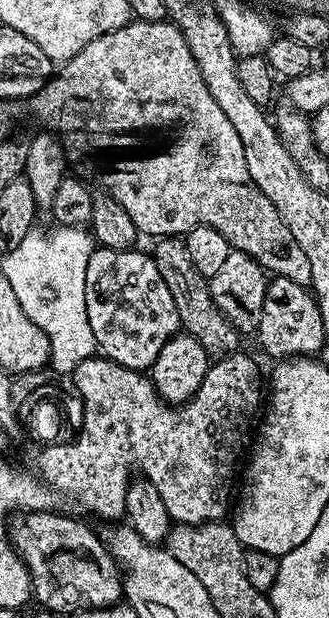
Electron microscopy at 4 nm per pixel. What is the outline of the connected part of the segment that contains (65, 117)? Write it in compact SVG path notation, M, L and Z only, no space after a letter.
M132 20L105 36L97 36L97 40L89 40L89 44L85 44L85 48L77 52L77 56L62 63L47 79L44 86L36 94L26 99L25 106L31 109L32 116L43 125L40 127L44 131L56 135L62 142L63 153L66 154L67 161L72 167L80 166L87 174L93 173L94 170L99 173L98 185L115 197L118 204L129 212L129 217L133 220L140 235L152 234L152 239L158 240L168 236L186 236L189 231L198 226L217 228L217 232L221 232L221 236L229 240L232 250L240 250L249 257L256 258L263 265L264 270L272 275L285 280L293 280L293 284L298 286L310 287L309 260L305 257L301 244L297 244L293 232L289 232L285 220L281 220L281 212L273 208L269 196L265 196L265 192L261 192L251 183L249 167L245 164L245 148L241 148L241 136L237 136L233 124L229 124L225 112L221 112L217 100L213 100L209 88L205 88L205 80L201 80L201 68L197 68L197 60L193 60L193 52L189 52L189 44L174 22L170 20L165 22Z

